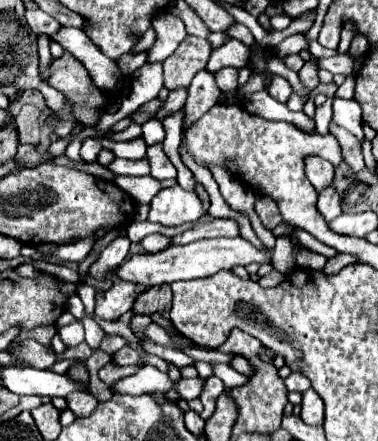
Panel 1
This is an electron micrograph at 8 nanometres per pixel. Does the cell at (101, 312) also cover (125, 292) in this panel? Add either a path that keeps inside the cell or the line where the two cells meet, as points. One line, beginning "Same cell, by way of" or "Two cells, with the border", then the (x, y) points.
Same cell, by way of (114, 305)

